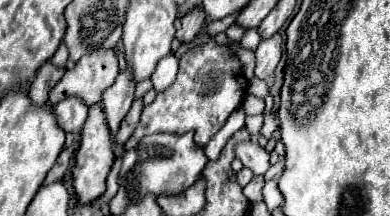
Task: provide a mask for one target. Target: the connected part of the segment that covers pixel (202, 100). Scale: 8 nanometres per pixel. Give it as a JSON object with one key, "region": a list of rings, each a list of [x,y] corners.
{"region":[[[206,44],[194,52],[186,50],[180,56],[180,70],[170,88],[160,92],[156,100],[142,110],[140,124],[124,144],[126,150],[132,150],[144,136],[168,132],[168,134],[186,134],[194,130],[196,144],[206,146],[208,140],[224,126],[226,118],[242,104],[246,94],[248,80],[242,74],[238,58],[218,44]]]}

